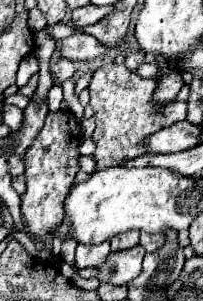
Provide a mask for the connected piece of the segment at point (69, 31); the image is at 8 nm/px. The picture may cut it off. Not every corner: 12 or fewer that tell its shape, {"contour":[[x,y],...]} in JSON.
{"contour":[[63,23],[48,27],[48,33],[55,40],[73,35],[72,27]]}

